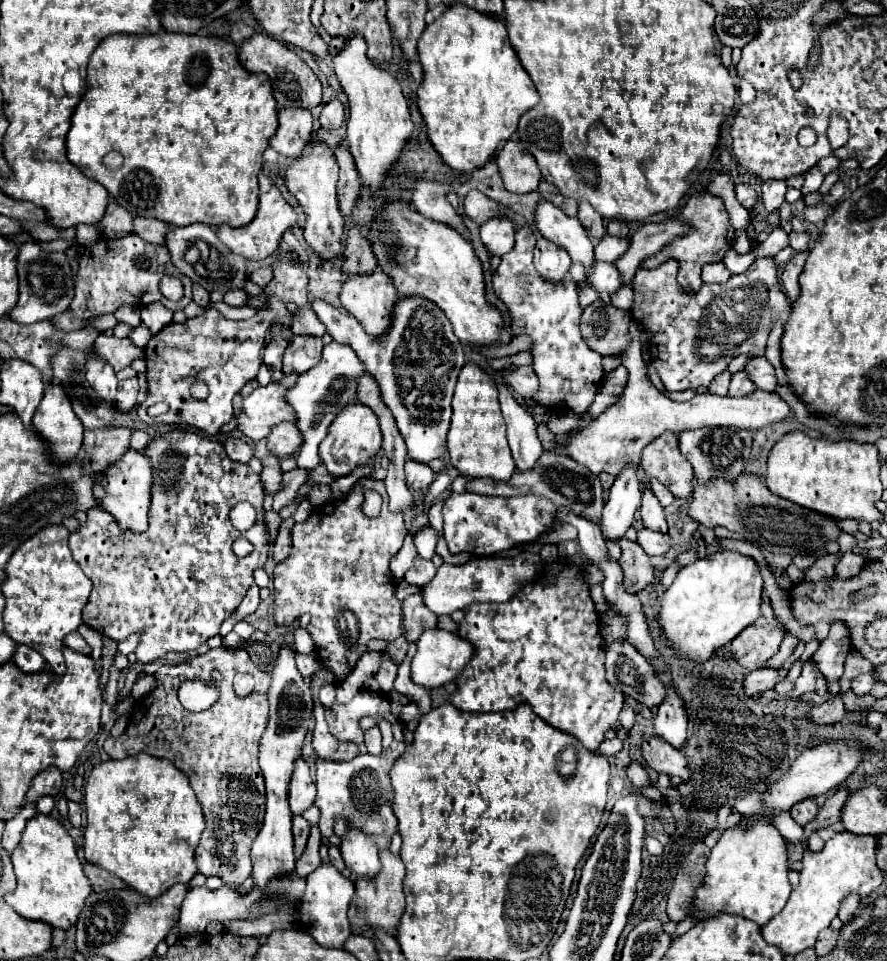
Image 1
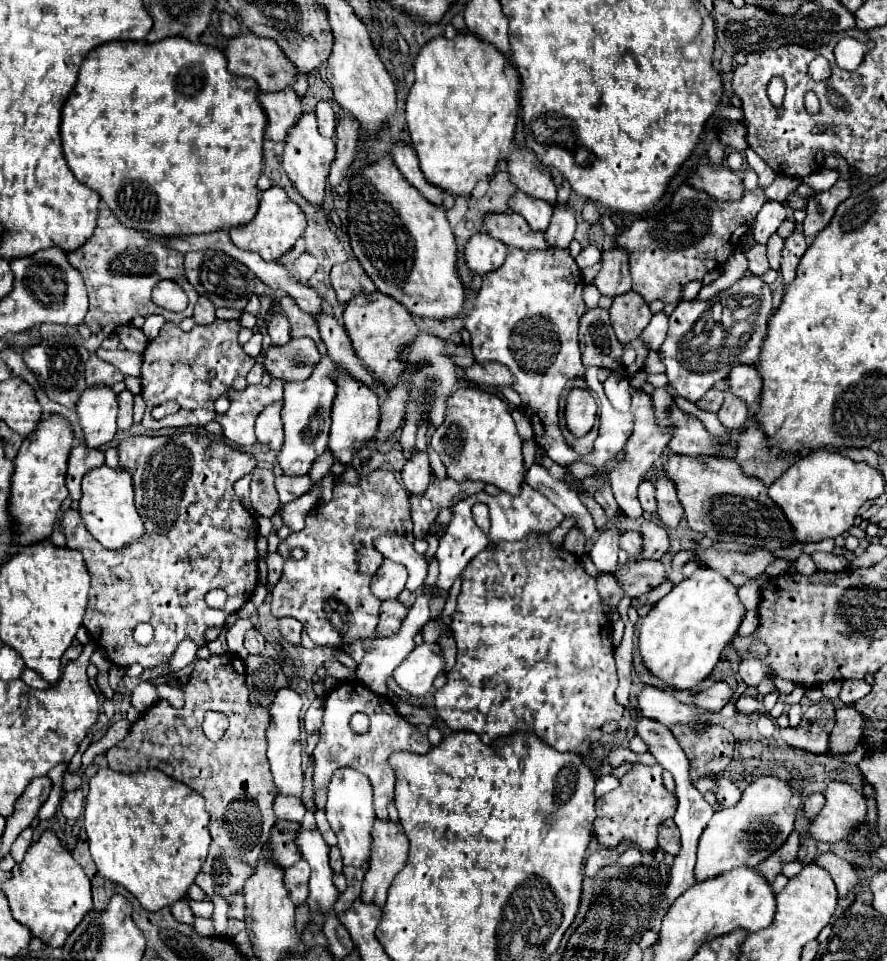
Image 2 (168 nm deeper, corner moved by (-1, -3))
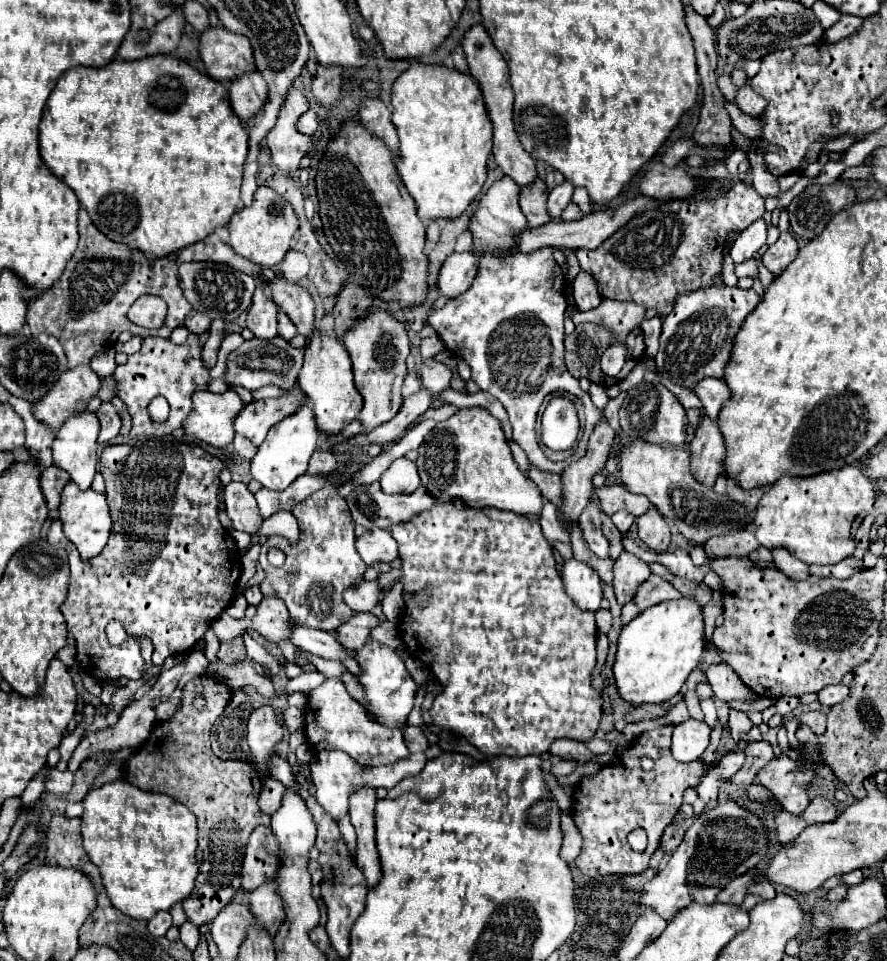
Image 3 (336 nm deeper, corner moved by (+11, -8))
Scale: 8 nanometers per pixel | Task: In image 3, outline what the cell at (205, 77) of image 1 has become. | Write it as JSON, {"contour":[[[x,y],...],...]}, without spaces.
{"contour":[[[153,55],[153,57],[143,57],[139,61],[113,59],[105,67],[79,65],[69,69],[67,73],[59,77],[53,93],[49,95],[49,101],[45,105],[45,113],[39,125],[39,151],[45,165],[49,165],[49,169],[77,193],[81,205],[85,205],[91,221],[97,225],[99,231],[103,231],[103,235],[107,235],[111,241],[119,241],[125,245],[133,245],[135,249],[143,249],[149,261],[165,257],[167,253],[177,253],[179,249],[205,239],[207,235],[215,231],[215,227],[227,225],[231,215],[245,207],[239,195],[239,187],[243,177],[243,163],[247,159],[247,139],[249,135],[243,123],[231,109],[227,87],[211,79],[207,73],[197,71],[185,59],[179,59],[173,55]]]}

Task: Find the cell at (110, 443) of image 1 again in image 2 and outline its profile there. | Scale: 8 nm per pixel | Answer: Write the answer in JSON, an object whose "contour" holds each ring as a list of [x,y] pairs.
{"contour":[[[79,444],[71,450],[69,462],[67,462],[67,490],[69,498],[77,502],[81,498],[81,480],[87,474],[87,470],[93,470],[105,462],[105,456],[101,450],[91,450],[85,444]]]}

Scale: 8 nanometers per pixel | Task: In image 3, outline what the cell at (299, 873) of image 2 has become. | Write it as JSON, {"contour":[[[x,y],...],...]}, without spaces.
{"contour":[[[273,879],[249,893],[249,907],[251,913],[257,917],[257,921],[263,927],[267,927],[269,933],[275,937],[275,933],[283,925],[285,907],[283,907],[283,897],[279,897],[279,889]]]}

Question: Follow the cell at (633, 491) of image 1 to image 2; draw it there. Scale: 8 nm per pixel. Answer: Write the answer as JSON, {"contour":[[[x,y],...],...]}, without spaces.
{"contour":[[[617,530],[601,532],[599,540],[589,550],[589,558],[595,564],[599,574],[613,574],[617,568],[617,554],[619,554],[619,536]]]}

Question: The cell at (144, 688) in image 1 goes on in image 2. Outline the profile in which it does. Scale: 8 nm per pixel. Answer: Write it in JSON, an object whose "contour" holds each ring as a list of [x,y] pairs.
{"contour":[[[157,684],[157,692],[159,698],[167,700],[171,706],[179,708],[183,706],[183,690],[179,686],[169,686],[169,684]]]}

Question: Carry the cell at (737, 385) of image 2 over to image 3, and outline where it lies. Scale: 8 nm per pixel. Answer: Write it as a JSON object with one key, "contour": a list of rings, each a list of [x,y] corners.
{"contour":[[[703,379],[693,391],[701,399],[701,405],[711,419],[717,419],[721,407],[731,399],[729,387],[723,379]]]}

